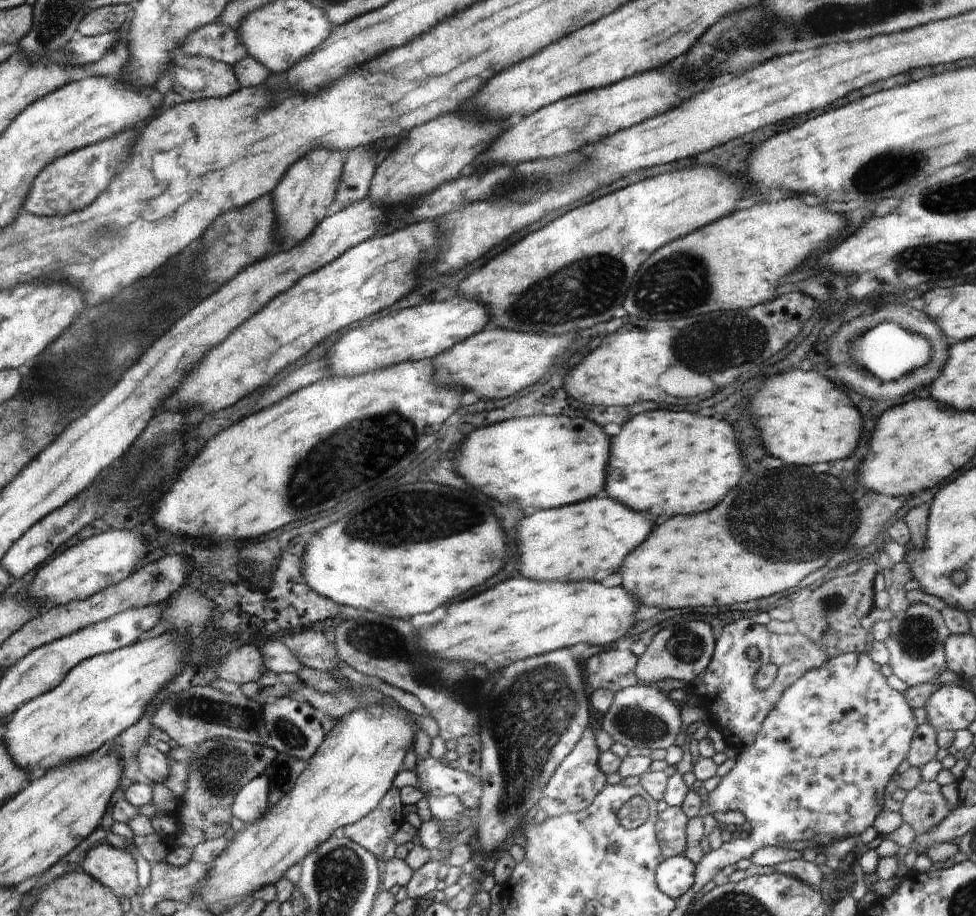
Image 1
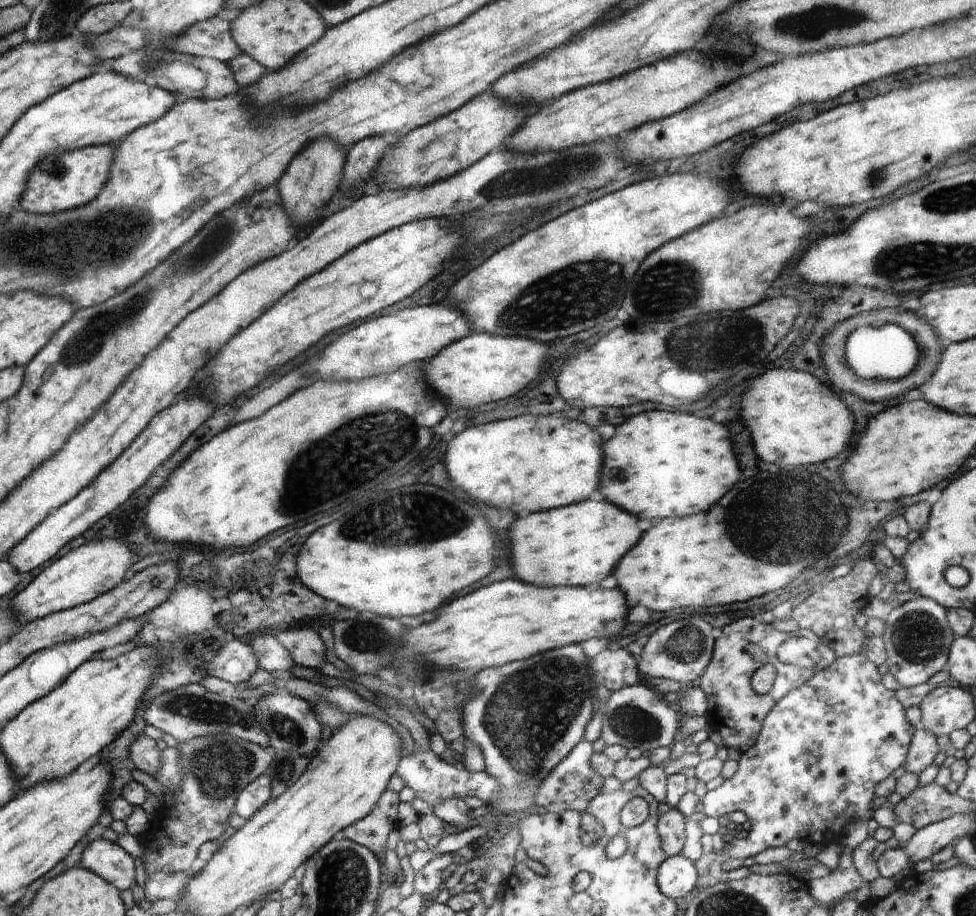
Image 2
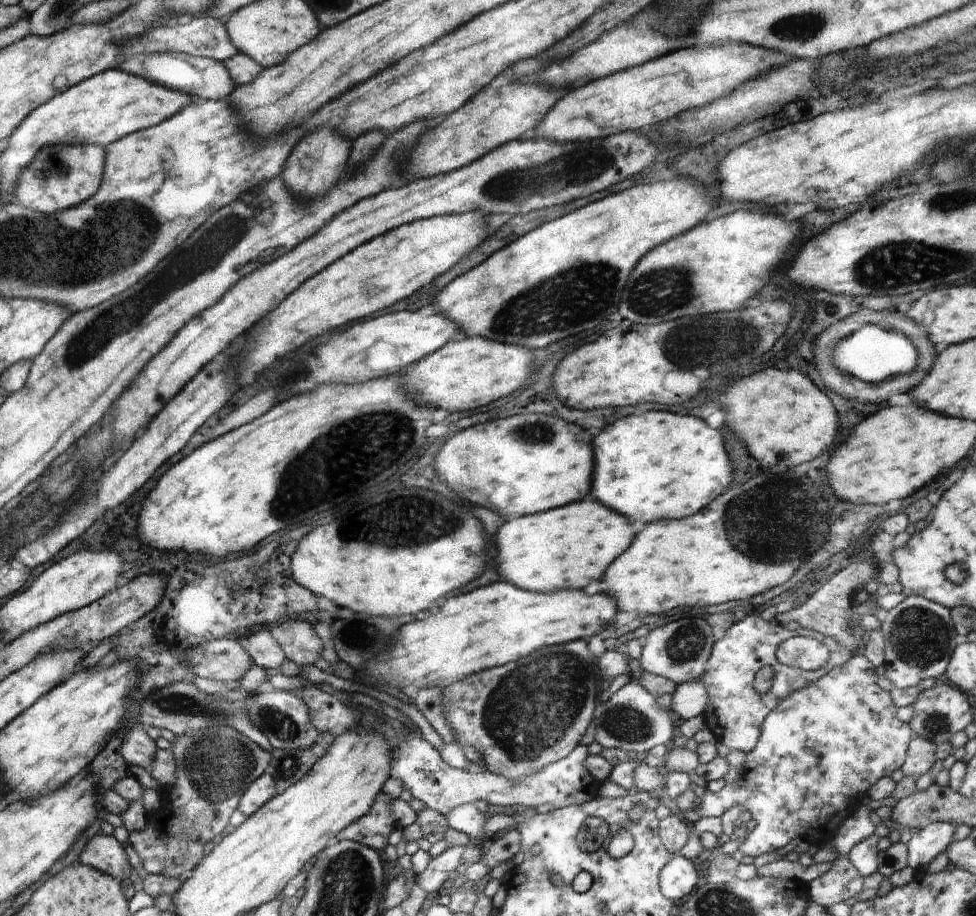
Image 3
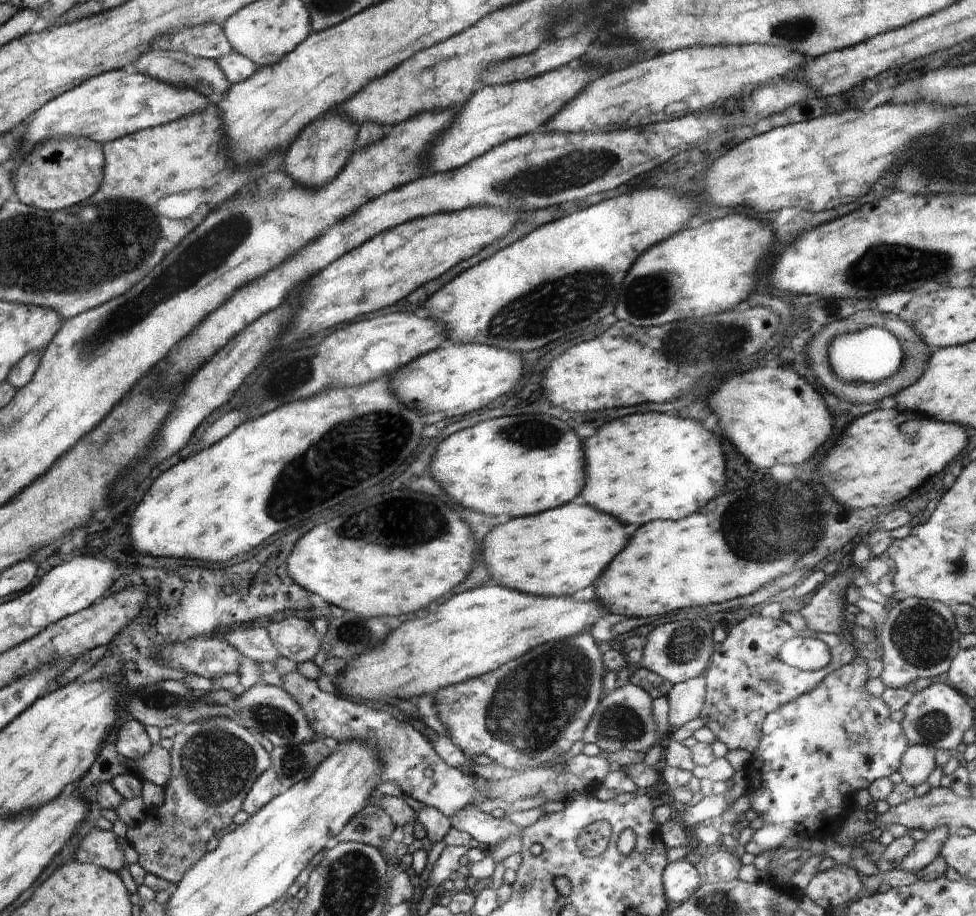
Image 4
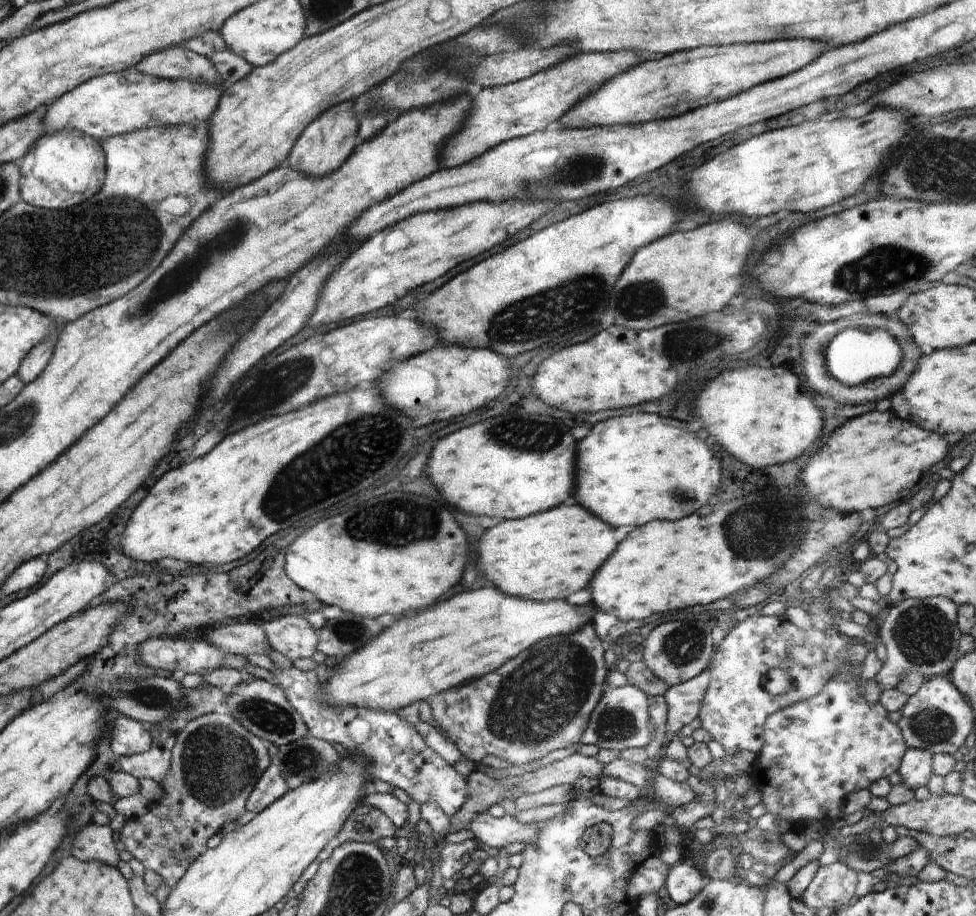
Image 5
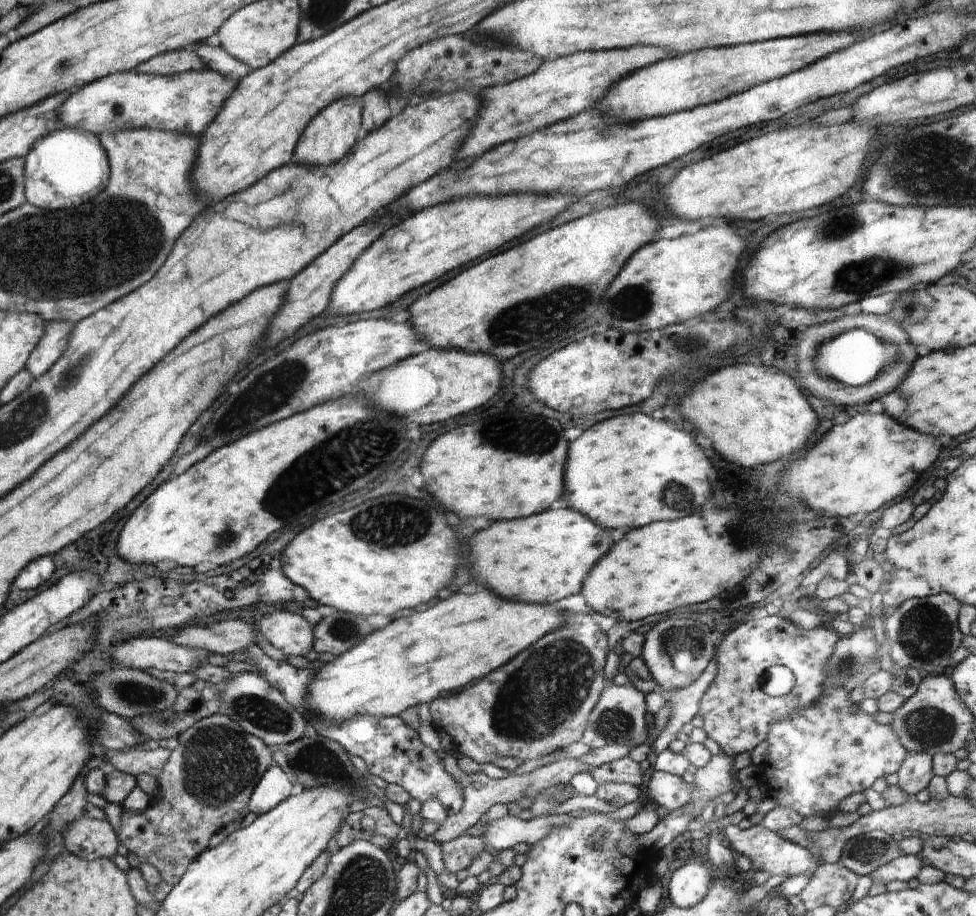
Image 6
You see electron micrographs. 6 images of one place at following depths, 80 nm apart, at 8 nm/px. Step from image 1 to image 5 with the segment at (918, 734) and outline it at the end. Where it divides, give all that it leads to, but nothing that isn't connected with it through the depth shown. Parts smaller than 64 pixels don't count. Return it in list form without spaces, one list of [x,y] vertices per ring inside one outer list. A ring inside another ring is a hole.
[[[908,748],[897,770],[901,782],[913,791],[926,787],[933,773],[932,757],[928,750]]]

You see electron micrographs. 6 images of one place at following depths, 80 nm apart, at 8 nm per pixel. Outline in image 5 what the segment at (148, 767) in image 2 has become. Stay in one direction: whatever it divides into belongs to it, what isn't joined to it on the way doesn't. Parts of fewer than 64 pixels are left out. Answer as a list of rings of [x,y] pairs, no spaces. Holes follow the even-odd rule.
[[[120,715],[114,722],[114,734],[109,743],[118,758],[147,751],[151,742],[149,728],[140,721]]]

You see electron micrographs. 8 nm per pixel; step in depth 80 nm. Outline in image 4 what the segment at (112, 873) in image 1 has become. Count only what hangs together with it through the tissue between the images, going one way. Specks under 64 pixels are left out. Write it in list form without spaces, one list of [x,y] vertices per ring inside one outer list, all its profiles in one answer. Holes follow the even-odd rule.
[[[95,828],[88,833],[75,852],[78,862],[91,862],[96,866],[118,872],[124,866],[124,854],[116,844],[116,836],[112,831]]]

